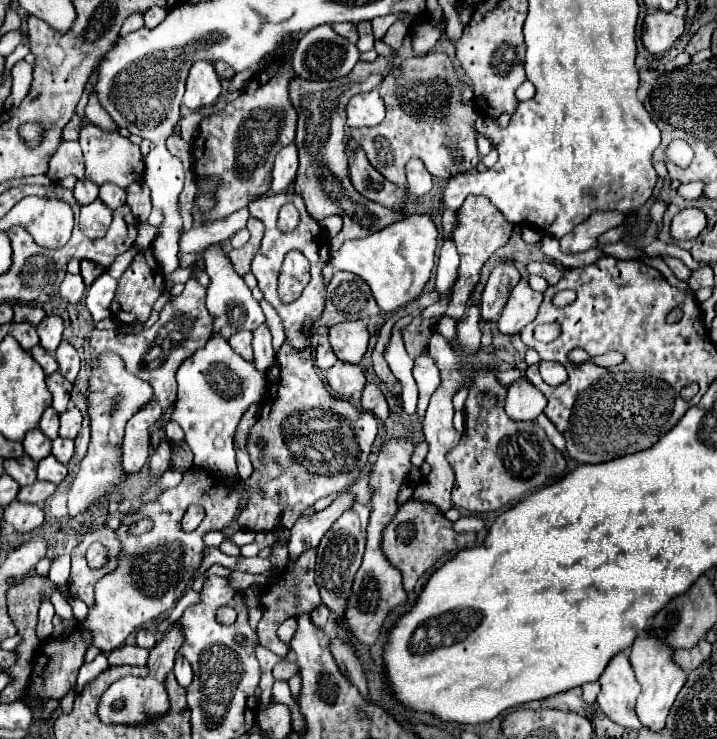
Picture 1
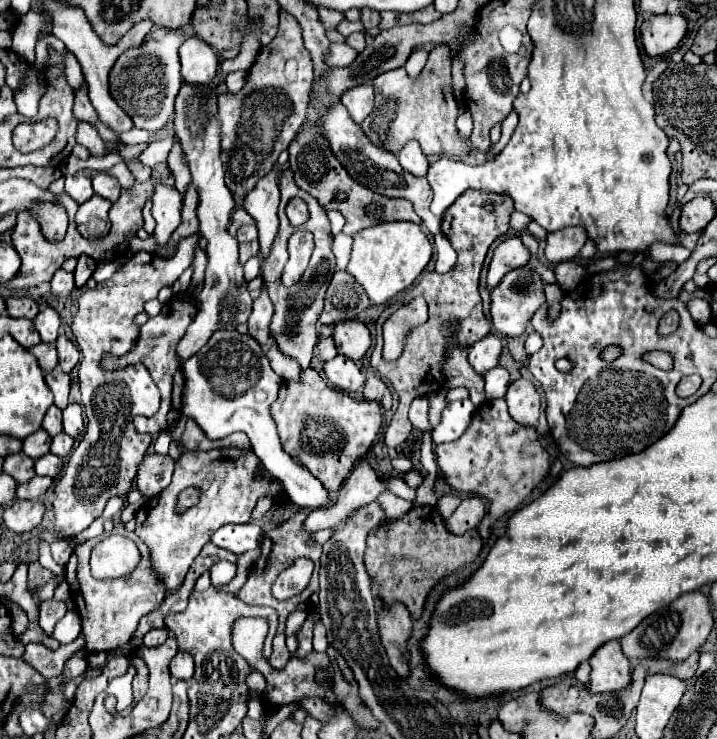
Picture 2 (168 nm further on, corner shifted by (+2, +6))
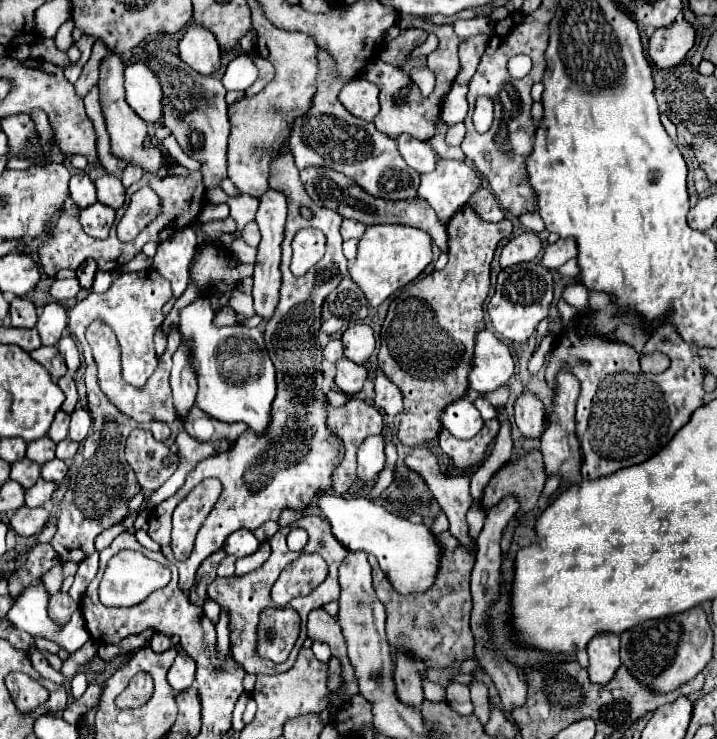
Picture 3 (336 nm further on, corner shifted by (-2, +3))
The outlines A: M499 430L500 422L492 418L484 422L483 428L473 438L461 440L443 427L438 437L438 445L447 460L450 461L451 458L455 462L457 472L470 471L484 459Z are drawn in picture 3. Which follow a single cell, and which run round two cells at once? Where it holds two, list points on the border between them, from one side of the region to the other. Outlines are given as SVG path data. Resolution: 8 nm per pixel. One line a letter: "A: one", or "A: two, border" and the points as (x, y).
A: one

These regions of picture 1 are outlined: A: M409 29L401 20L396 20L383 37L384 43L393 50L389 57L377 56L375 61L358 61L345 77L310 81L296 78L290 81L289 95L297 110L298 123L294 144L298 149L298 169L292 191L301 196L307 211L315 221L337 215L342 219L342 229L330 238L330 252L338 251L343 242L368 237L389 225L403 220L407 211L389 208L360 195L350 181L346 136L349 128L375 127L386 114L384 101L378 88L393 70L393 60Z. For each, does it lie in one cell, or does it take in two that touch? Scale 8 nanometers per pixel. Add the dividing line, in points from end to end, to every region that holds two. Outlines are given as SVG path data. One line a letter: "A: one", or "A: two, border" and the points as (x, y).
A: two, border (377, 88), (355, 94), (348, 101), (345, 107), (345, 125), (347, 129)

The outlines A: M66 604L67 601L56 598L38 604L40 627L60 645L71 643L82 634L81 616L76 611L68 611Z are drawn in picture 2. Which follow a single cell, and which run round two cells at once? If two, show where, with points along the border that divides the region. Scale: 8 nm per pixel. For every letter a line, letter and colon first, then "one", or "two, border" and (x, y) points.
A: two, border (68, 612), (54, 625), (52, 635)

